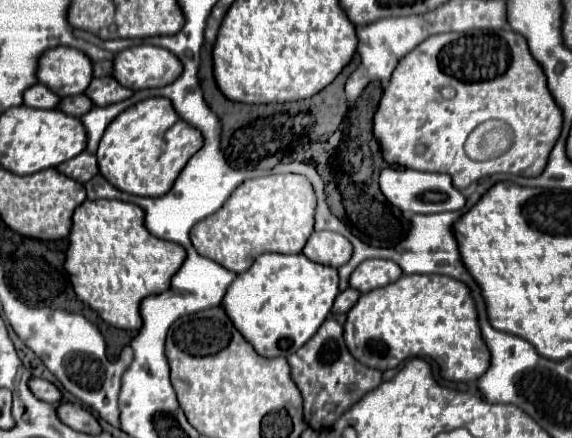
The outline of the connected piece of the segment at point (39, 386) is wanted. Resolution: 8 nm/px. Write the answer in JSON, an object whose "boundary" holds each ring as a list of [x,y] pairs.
{"boundary":[[[32,379],[30,389],[34,395],[38,395],[38,399],[42,399],[46,403],[56,403],[62,399],[62,391],[54,383],[44,381],[44,379]]]}

